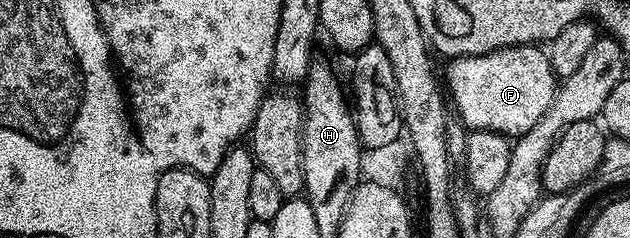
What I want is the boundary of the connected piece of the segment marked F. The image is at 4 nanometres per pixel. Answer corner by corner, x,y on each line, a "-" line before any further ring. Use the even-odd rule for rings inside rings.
535,44
506,46
481,56
452,58
446,63
445,86
454,113
468,131
492,130
498,134
518,136
529,132
529,128
545,116
545,108
549,108
555,99
557,79
550,57
539,50
542,49

